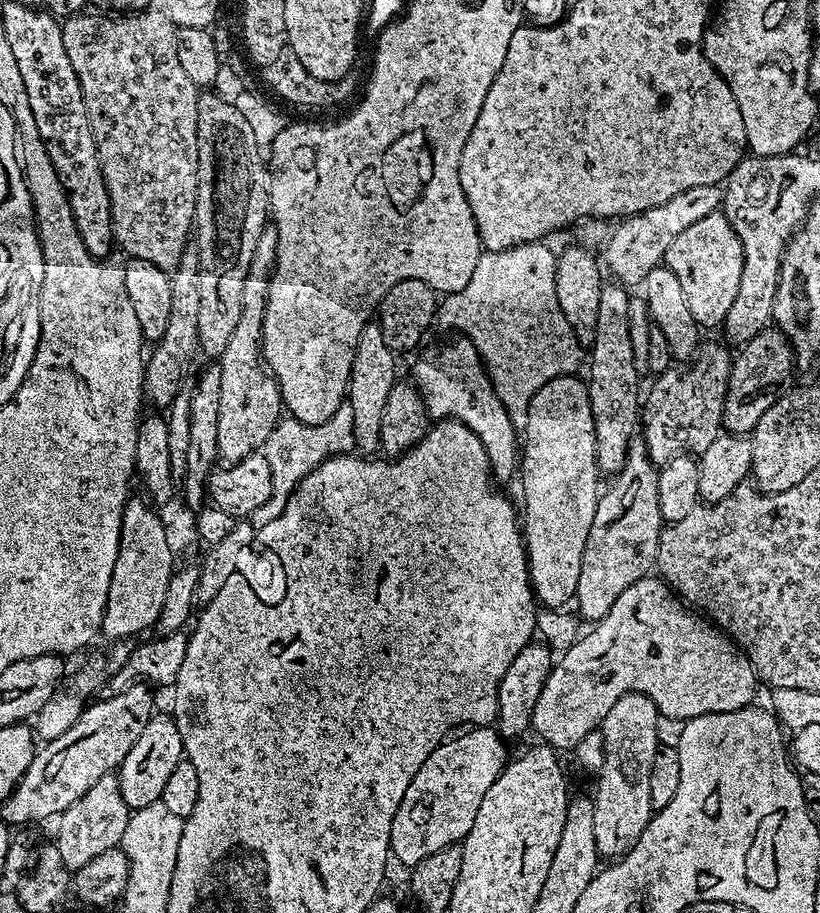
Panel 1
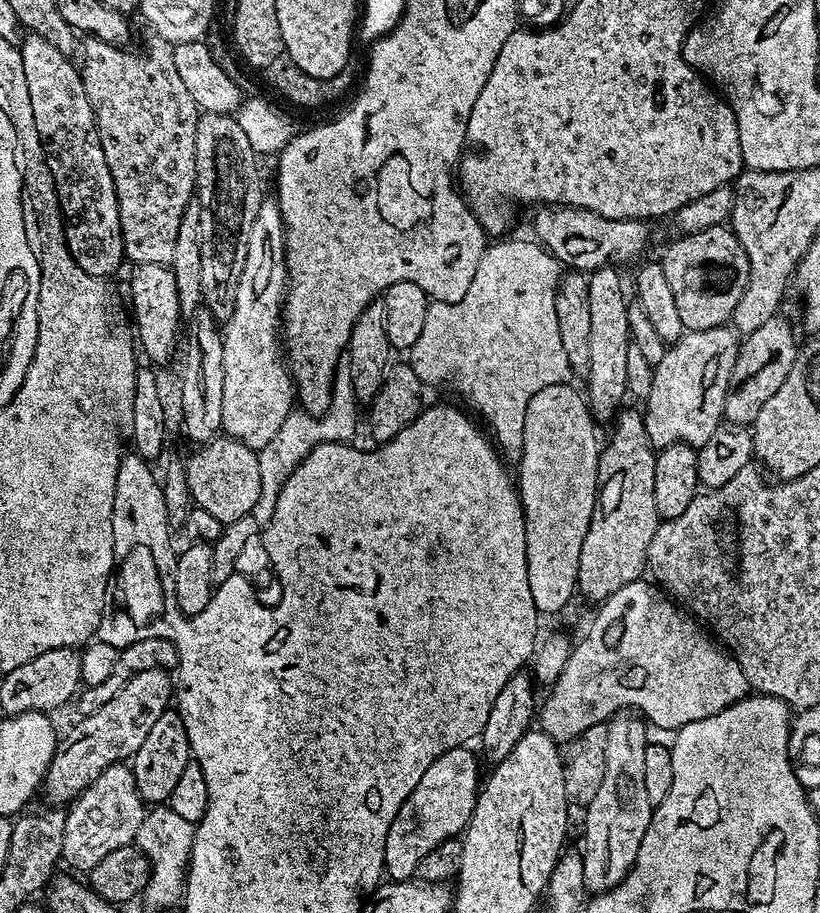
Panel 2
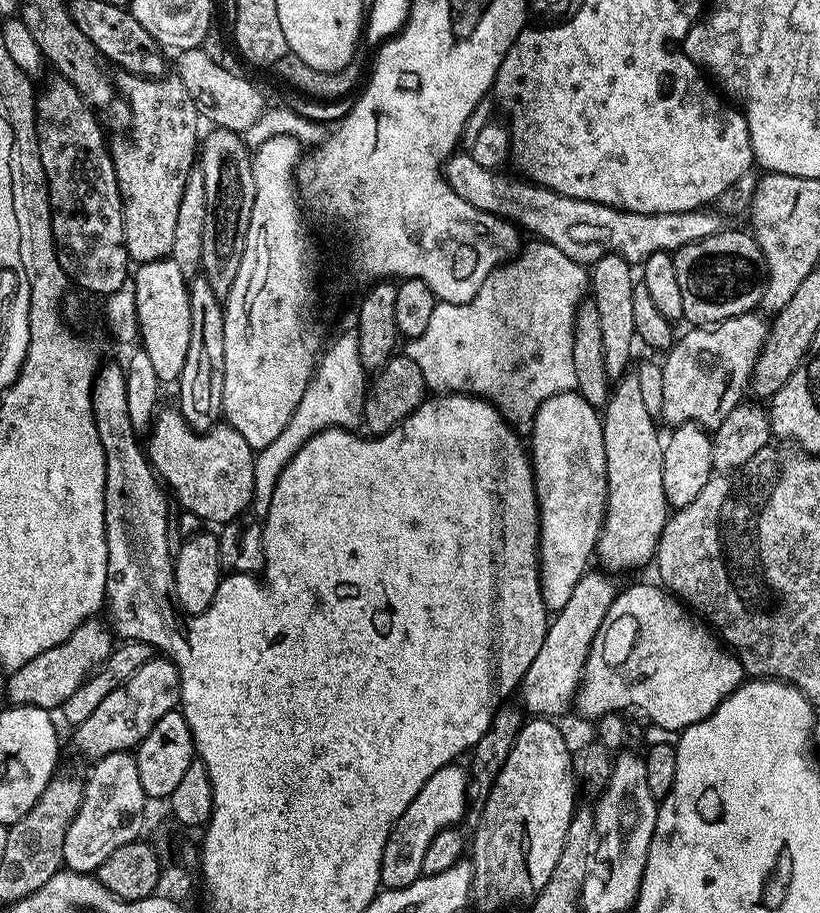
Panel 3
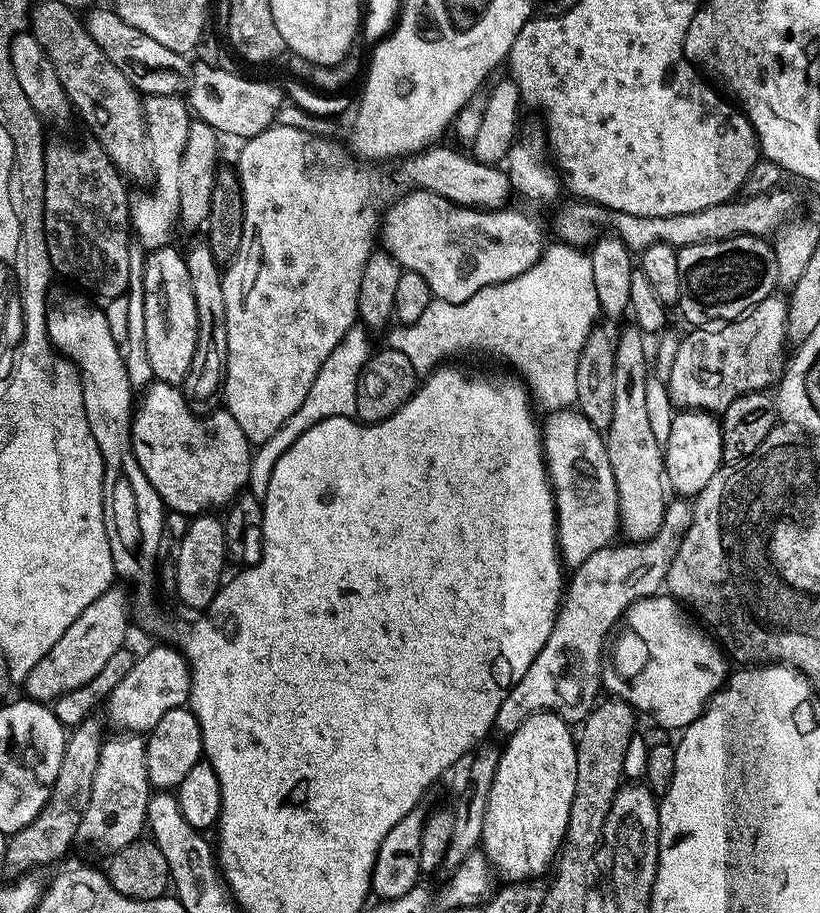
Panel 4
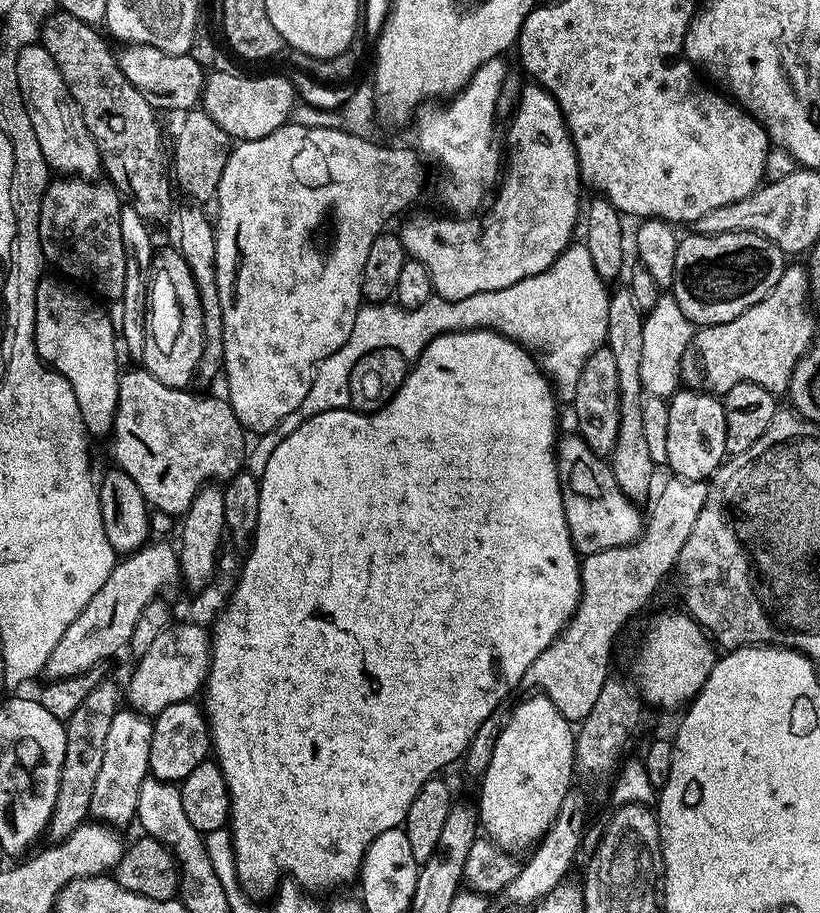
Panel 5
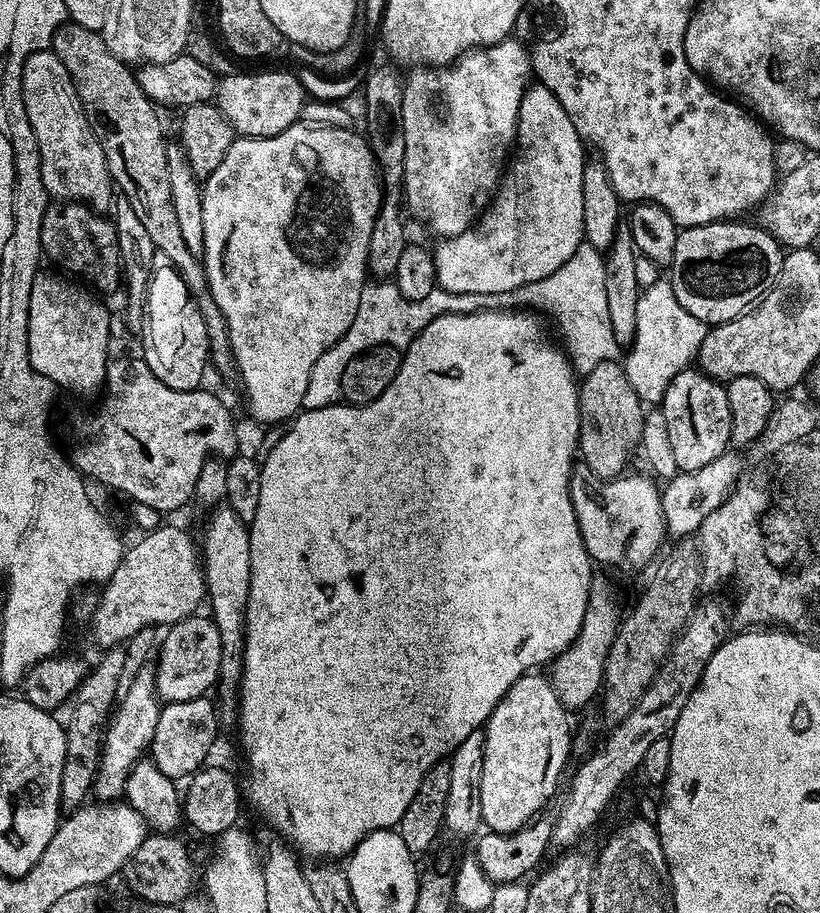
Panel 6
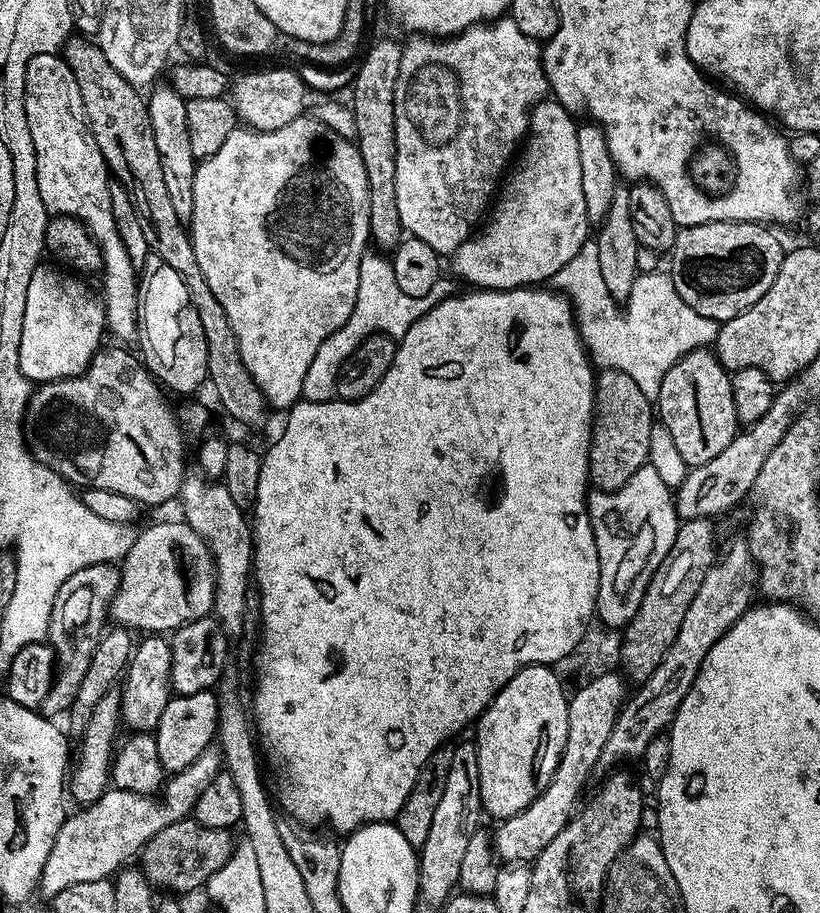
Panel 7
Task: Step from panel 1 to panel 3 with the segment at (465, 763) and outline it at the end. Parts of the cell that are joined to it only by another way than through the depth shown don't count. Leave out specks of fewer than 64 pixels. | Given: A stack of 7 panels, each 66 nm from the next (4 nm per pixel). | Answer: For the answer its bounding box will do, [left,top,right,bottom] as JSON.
[380,762,468,888]

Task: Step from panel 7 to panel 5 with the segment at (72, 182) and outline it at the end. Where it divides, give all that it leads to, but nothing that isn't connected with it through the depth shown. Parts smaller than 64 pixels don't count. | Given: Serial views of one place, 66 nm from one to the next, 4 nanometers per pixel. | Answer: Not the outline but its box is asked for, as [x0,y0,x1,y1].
[16,44,102,177]

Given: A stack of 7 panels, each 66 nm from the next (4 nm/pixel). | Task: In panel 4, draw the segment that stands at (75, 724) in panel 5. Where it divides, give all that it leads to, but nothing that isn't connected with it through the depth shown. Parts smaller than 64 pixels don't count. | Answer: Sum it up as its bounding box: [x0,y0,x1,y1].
[2,715,106,878]

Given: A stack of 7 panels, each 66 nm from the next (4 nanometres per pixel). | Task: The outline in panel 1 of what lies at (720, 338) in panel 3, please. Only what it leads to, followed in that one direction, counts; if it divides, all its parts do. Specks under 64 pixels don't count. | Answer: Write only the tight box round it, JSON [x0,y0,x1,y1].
[642,348,732,466]

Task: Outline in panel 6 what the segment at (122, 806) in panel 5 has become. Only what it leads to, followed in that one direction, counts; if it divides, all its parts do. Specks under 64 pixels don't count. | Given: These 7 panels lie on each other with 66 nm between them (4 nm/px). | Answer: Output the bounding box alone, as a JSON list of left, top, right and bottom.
[94,666,162,802]

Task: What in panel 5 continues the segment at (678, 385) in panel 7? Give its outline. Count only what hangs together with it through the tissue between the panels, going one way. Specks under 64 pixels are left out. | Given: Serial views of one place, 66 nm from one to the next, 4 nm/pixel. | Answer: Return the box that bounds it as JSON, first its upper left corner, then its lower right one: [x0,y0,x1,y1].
[666,387,726,481]

